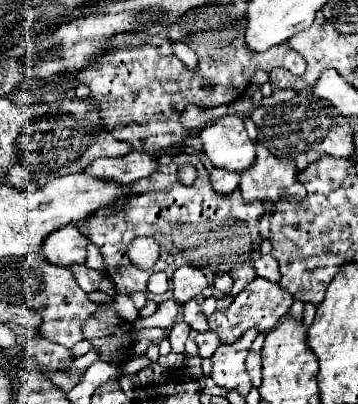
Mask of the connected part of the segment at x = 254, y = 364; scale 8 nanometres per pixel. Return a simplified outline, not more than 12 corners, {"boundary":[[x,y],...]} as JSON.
{"boundary":[[259,334],[247,354],[245,366],[251,384],[261,384],[261,346],[265,334]]}

